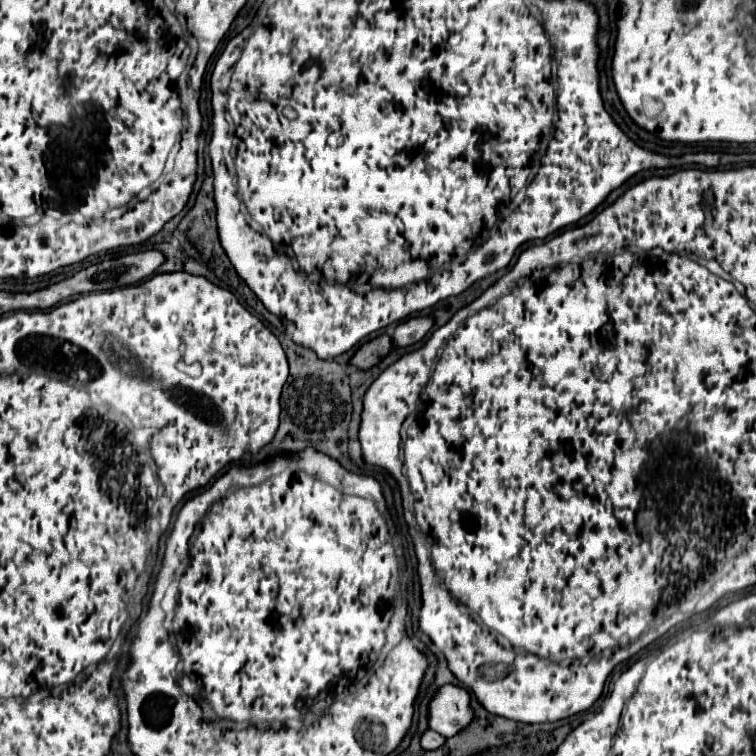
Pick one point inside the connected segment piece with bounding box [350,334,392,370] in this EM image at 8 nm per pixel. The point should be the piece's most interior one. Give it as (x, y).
(369, 355)

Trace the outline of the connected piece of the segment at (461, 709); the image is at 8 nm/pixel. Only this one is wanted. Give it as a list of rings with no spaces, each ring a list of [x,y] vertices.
[[[452,684],[442,686],[430,704],[428,726],[446,738],[456,736],[474,720],[470,700],[472,698],[466,688]]]

